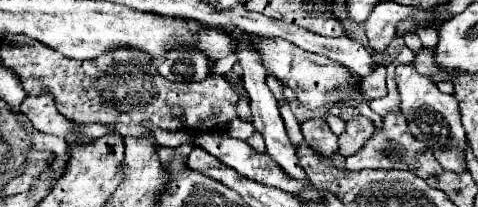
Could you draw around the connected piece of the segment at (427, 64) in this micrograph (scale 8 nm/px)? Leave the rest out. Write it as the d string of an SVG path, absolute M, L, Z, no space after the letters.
M422 48L420 54L414 58L414 68L424 76L432 76L440 72L440 68L434 64L434 52L428 48Z

